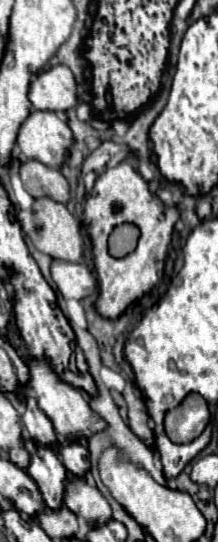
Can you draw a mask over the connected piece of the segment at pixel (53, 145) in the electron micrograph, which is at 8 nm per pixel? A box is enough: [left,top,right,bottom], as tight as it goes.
[17,111,73,169]

